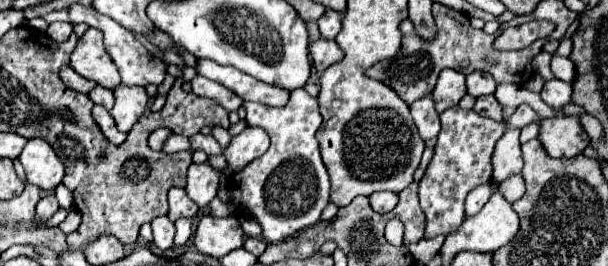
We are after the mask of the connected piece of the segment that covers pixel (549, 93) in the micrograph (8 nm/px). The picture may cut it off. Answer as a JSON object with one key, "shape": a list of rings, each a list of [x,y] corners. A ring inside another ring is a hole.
{"shape":[[[551,79],[545,83],[543,91],[541,91],[541,99],[553,107],[555,115],[561,115],[563,113],[563,107],[571,103],[571,93],[573,93],[573,87],[571,85],[565,85],[565,81],[557,81],[557,79]]]}

